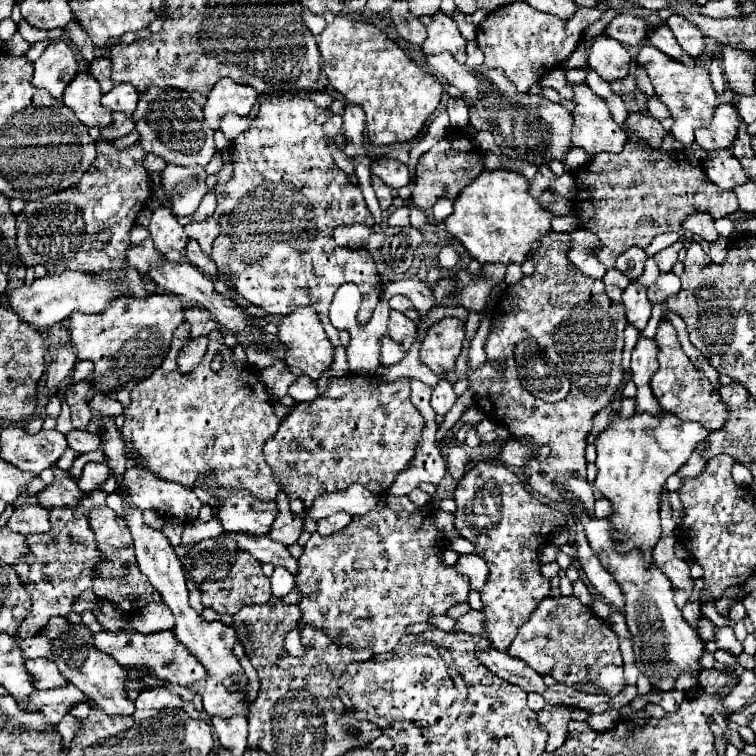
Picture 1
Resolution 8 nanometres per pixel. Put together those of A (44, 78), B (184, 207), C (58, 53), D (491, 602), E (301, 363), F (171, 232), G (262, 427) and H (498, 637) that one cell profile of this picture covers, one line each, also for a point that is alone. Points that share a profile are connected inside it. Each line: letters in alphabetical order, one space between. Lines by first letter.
A C
B
D H
E
F
G

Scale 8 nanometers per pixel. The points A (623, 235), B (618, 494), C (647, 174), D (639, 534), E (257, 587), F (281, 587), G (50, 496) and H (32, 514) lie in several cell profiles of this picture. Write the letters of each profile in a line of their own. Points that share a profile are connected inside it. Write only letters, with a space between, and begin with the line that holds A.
A C
B D
E
F
G
H

